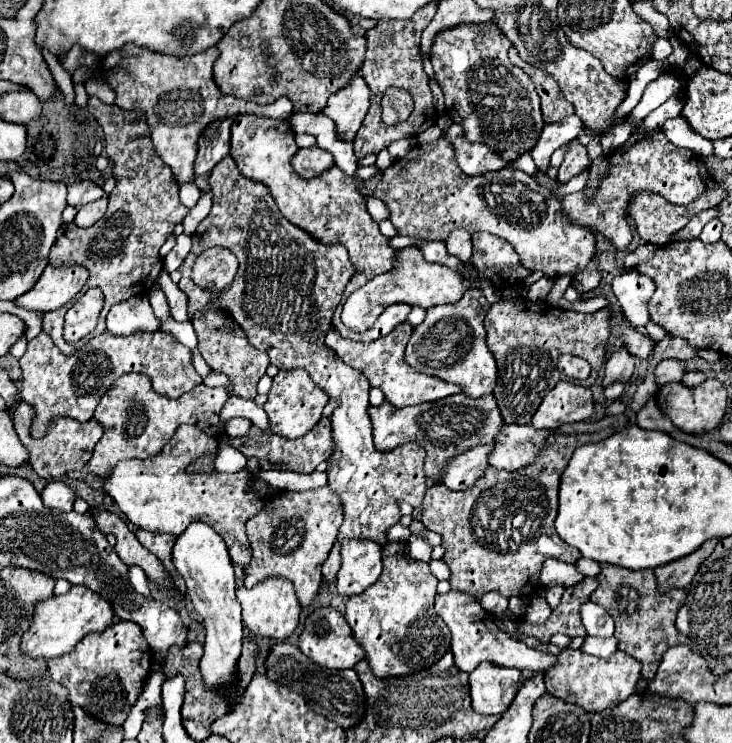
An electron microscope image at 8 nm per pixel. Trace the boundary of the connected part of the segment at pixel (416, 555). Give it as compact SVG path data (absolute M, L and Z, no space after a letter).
M410 536L408 538L408 546L410 546L410 556L414 558L414 560L420 560L420 562L428 562L430 560L430 552L432 552L432 546L426 542L426 540L422 540L420 536Z

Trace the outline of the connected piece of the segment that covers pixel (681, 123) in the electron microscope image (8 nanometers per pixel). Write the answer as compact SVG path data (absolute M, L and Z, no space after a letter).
M676 116L676 118L670 118L664 122L662 126L662 132L676 144L676 146L682 146L682 148L688 148L692 150L694 154L702 154L702 156L710 156L712 154L712 142L706 140L704 136L700 136L698 132L690 130L690 124L682 118L682 116Z

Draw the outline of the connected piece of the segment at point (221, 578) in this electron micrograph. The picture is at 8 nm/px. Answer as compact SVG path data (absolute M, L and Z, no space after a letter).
M192 522L182 536L176 538L172 548L172 562L176 572L186 582L186 594L190 596L196 612L202 616L206 626L206 642L204 656L200 660L200 672L206 688L224 694L230 702L230 712L240 704L244 690L238 686L238 658L242 652L244 626L242 626L242 610L236 600L234 586L234 570L220 534L214 532L208 524Z

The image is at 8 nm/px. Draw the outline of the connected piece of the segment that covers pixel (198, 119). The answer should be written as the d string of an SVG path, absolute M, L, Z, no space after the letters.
M126 46L118 54L108 54L100 60L100 78L116 92L116 104L122 110L140 110L152 132L152 144L156 154L168 164L178 182L190 182L192 166L196 158L196 142L204 128L220 118L232 118L238 112L250 112L258 116L288 120L294 114L290 98L280 96L278 102L260 106L256 102L246 102L234 96L224 96L212 80L212 64L218 58L216 46L194 54L190 58L166 58L142 50L140 46Z

